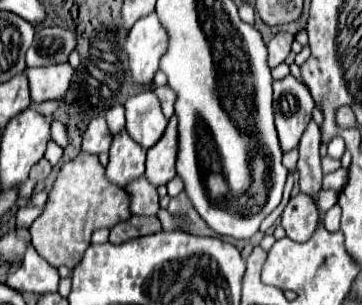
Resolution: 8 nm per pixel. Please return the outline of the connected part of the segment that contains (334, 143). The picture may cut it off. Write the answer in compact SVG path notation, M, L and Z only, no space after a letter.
M335 136L335 138L329 142L329 146L327 146L327 156L339 160L339 158L343 156L343 152L345 152L345 142L343 142L339 136Z

